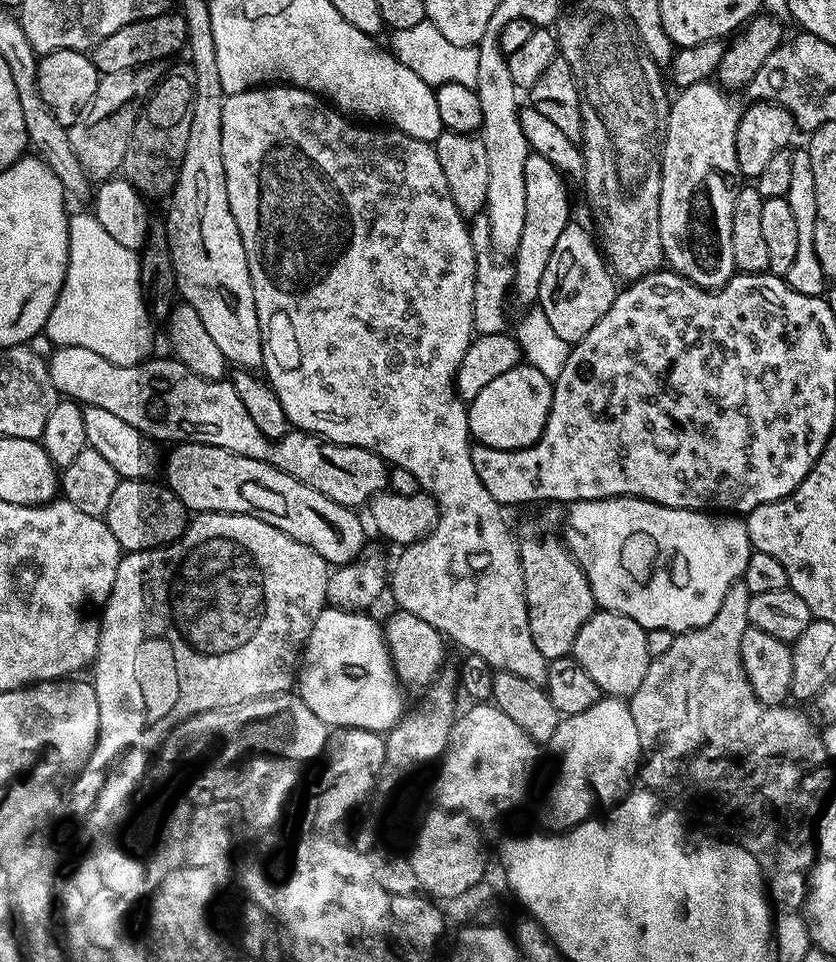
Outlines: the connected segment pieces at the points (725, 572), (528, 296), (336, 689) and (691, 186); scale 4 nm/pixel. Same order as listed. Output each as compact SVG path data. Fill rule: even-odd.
M633 496L574 502L567 505L566 512L568 512L568 517L564 520L562 539L567 544L572 557L580 563L580 569L586 574L586 578L590 582L590 590L594 594L597 605L603 611L626 614L626 618L634 618L634 622L638 622L638 626L642 626L646 630L649 628L661 628L667 632L679 634L709 624L714 618L714 614L718 614L718 606L722 606L722 598L726 598L726 590L730 590L730 586L737 584L743 577L746 570L746 562L754 550L748 537L748 525L736 514L713 514L711 511L678 510L670 506L655 504L649 500L639 500Z
M530 154L526 158L526 227L522 230L522 242L514 257L514 278L512 292L514 300L523 306L532 306L540 299L542 274L546 274L546 262L550 262L550 254L554 254L554 246L562 230L570 222L568 216L568 188L566 177L546 158Z
M326 606L304 645L298 695L329 729L361 728L387 734L404 717L406 692L391 666L381 621L368 612Z
M715 82L695 84L683 89L680 97L671 101L668 109L668 129L664 135L664 150L660 154L660 169L662 170L662 194L660 195L660 237L662 238L662 250L667 267L680 276L685 276L691 284L700 288L715 290L723 286L730 277L737 275L734 266L734 245L730 242L730 218L734 214L734 198L738 187L738 173L736 171L736 131L742 111L741 105L736 105L731 95L725 92Z

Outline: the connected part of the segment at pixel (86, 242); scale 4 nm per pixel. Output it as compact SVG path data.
M73 211L68 217L68 265L62 290L56 299L54 310L50 310L46 336L56 342L67 342L86 346L94 354L102 354L115 364L130 366L142 364L149 359L152 348L152 320L148 317L149 305L144 299L140 285L140 257L137 252L120 245L116 239L98 223L91 211Z

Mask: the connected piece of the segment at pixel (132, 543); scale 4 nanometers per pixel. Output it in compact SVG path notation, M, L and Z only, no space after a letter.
M121 479L118 490L114 490L110 498L103 520L108 524L110 534L118 538L124 552L145 552L161 548L163 544L172 544L188 526L190 513L183 502L163 483L152 483L151 479Z

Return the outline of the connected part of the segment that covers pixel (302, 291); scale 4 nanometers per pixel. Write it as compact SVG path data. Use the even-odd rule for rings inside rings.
M257 86L248 89L246 92L239 92L233 96L225 96L222 106L222 166L226 170L226 194L230 202L230 210L234 214L234 222L238 222L238 234L242 234L242 246L246 246L246 262L250 266L250 278L254 286L254 302L258 310L258 322L260 323L260 337L264 343L264 367L267 383L272 385L276 397L282 402L282 408L286 411L288 423L291 427L299 431L309 432L312 435L321 436L325 440L330 440L335 444L358 446L359 449L370 450L372 453L382 457L389 465L409 470L418 478L421 489L429 492L436 500L436 505L440 511L438 522L432 528L429 536L424 536L418 542L409 544L399 549L400 557L390 568L390 596L396 599L395 607L401 612L415 614L417 618L422 618L422 622L430 622L434 630L438 630L441 636L452 640L458 647L464 648L467 654L478 654L478 658L486 658L486 662L496 672L509 672L518 674L518 678L526 678L526 682L534 682L543 685L546 682L548 673L548 660L540 651L538 646L534 646L534 638L530 638L530 622L528 621L528 611L526 610L526 594L524 593L524 575L520 565L520 549L517 537L512 537L512 532L508 529L508 524L504 521L505 509L494 498L490 498L490 490L482 486L478 479L478 473L474 470L474 462L470 462L470 433L468 430L468 410L465 401L461 400L456 394L456 371L466 354L466 350L471 346L474 339L472 330L472 311L474 310L474 274L476 273L476 259L474 258L474 246L472 245L472 234L469 221L454 206L454 198L450 198L450 186L446 186L446 174L442 174L442 162L438 162L438 154L435 147L427 140L410 138L404 132L395 130L385 130L380 126L368 126L372 128L355 128L351 124L353 121L347 115L341 114L335 107L326 106L325 101L314 92L307 92L304 88L294 88L291 86Z

